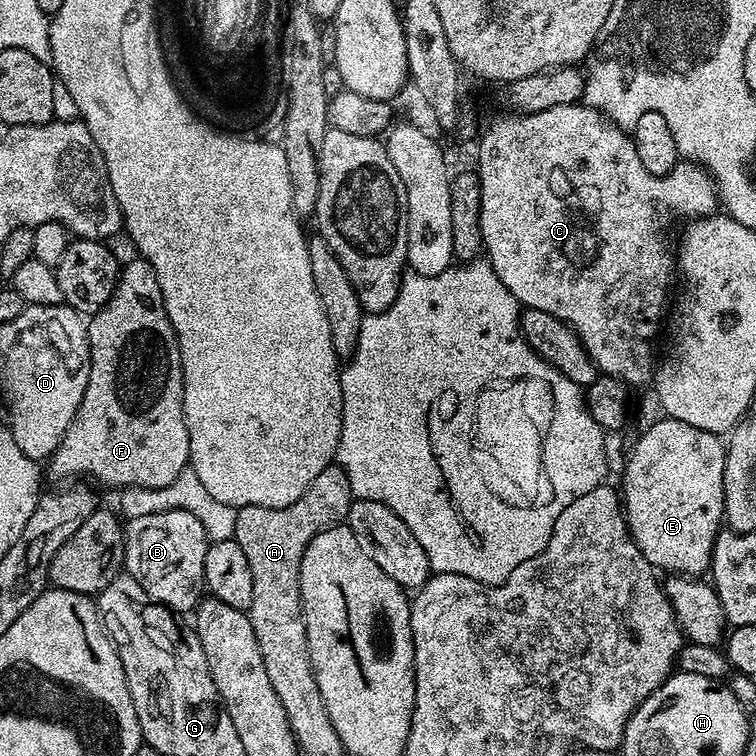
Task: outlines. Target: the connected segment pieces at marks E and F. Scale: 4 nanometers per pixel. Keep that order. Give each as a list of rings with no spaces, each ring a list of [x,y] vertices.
[[[667,418],[650,425],[633,446],[624,468],[622,507],[632,541],[653,569],[693,578],[711,569],[714,542],[725,519],[725,449],[717,433]]]
[[[135,258],[129,264],[125,263],[120,270],[120,281],[116,283],[114,294],[110,302],[101,312],[96,313],[87,321],[88,349],[90,350],[90,378],[86,382],[86,394],[82,394],[82,402],[62,438],[60,448],[50,458],[52,472],[56,476],[76,476],[72,478],[88,478],[84,476],[96,476],[100,484],[108,488],[123,490],[133,486],[138,488],[165,488],[170,486],[189,467],[190,458],[190,434],[186,430],[186,418],[184,417],[184,375],[182,374],[182,362],[180,361],[180,347],[176,341],[176,335],[172,329],[170,318],[166,314],[166,306],[162,302],[162,290],[158,286],[158,278],[154,270],[143,258]]]

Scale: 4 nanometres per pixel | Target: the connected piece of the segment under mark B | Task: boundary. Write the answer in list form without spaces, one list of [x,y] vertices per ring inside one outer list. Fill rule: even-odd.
[[[186,510],[134,516],[126,524],[123,571],[132,576],[156,603],[170,609],[187,608],[198,602],[205,591],[204,567],[209,543],[202,522]]]

